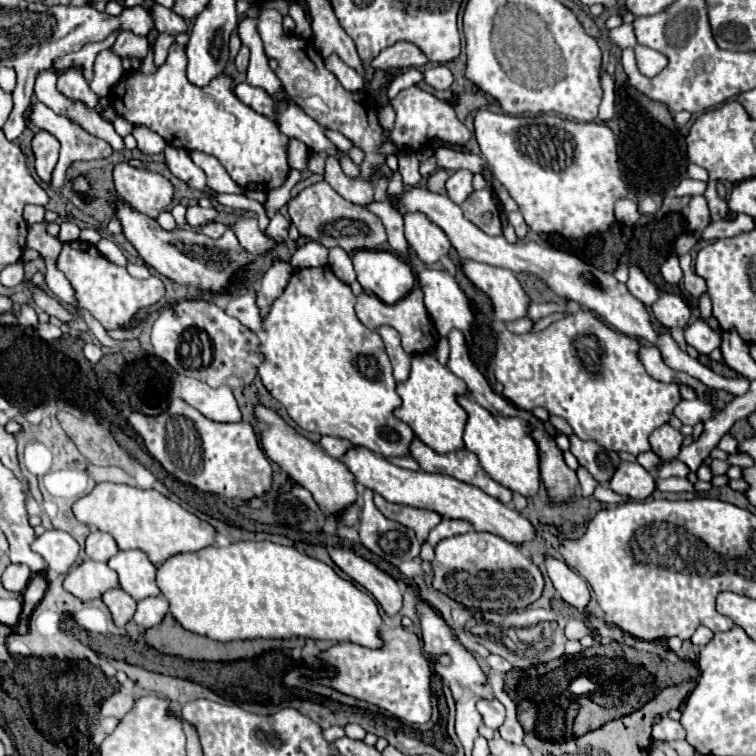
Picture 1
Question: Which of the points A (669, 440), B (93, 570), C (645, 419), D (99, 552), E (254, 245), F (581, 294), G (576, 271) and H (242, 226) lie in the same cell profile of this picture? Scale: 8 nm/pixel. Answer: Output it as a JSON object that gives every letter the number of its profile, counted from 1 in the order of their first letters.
{"A":1,"B":2,"C":3,"D":4,"E":5,"F":6,"G":6,"H":5}

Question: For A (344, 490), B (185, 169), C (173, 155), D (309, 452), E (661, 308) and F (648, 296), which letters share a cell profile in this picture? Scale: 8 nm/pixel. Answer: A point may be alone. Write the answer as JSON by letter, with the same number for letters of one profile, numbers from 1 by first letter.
{"A":1,"B":2,"C":2,"D":1,"E":3,"F":4}

